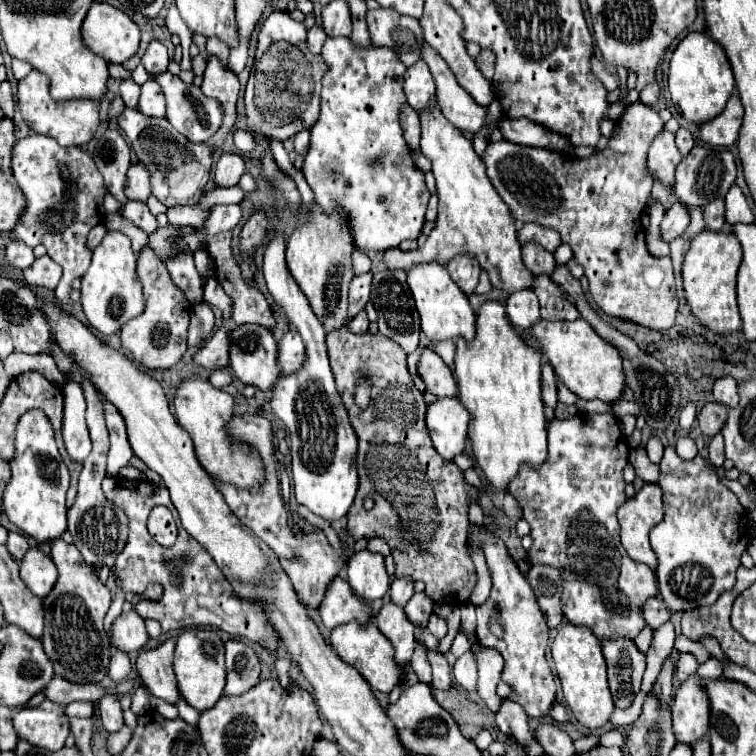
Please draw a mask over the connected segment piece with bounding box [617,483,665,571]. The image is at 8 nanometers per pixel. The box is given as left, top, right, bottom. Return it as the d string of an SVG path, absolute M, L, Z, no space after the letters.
M645 483L643 489L629 501L625 501L617 519L621 525L621 543L625 551L639 563L645 563L655 571L657 557L649 545L649 531L665 517L663 491L659 485Z

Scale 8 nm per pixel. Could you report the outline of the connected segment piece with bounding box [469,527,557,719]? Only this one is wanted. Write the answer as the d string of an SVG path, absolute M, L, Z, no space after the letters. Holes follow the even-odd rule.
M473 527L469 537L471 537L473 545L479 545L483 549L487 567L493 577L491 595L487 597L487 601L483 605L477 607L477 629L475 629L477 643L487 649L497 649L503 655L505 667L501 673L501 681L507 683L511 689L509 699L519 703L529 717L541 719L551 711L551 707L555 703L555 695L557 695L555 677L545 659L549 629L545 625L543 613L535 601L535 593L533 593L531 585L527 583L525 575L519 571L519 567L507 553L503 541L493 531L487 531L485 527L483 529ZM495 615L503 627L503 637L495 637L489 629L489 621Z

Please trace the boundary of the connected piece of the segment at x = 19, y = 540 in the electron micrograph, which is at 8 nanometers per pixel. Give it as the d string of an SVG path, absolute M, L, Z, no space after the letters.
M9 533L7 549L9 549L9 553L11 553L17 561L21 561L21 559L25 557L27 549L29 549L29 541L27 541L27 537L23 537L21 533Z

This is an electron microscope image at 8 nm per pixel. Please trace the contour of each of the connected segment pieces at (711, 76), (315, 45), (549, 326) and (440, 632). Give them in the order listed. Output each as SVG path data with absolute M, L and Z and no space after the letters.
M689 33L675 49L669 67L669 93L679 113L687 121L703 125L705 121L715 119L725 109L725 103L731 97L733 89L735 79L721 45L705 33Z
M313 25L311 29L309 29L309 39L307 39L307 43L309 43L309 49L313 51L313 53L321 53L321 47L323 47L323 41L325 41L325 31L323 31L323 27L321 25Z
M541 319L533 327L533 335L537 337L551 367L555 369L557 379L579 399L585 399L585 401L601 399L605 403L615 403L623 399L625 371L621 365L621 355L611 343L601 339L585 319L577 319L577 321L543 321Z
M433 613L433 615L431 615L427 629L429 629L435 637L439 637L439 639L443 639L443 637L447 635L447 623L445 623L445 619L443 619L443 617L439 617L437 613Z

